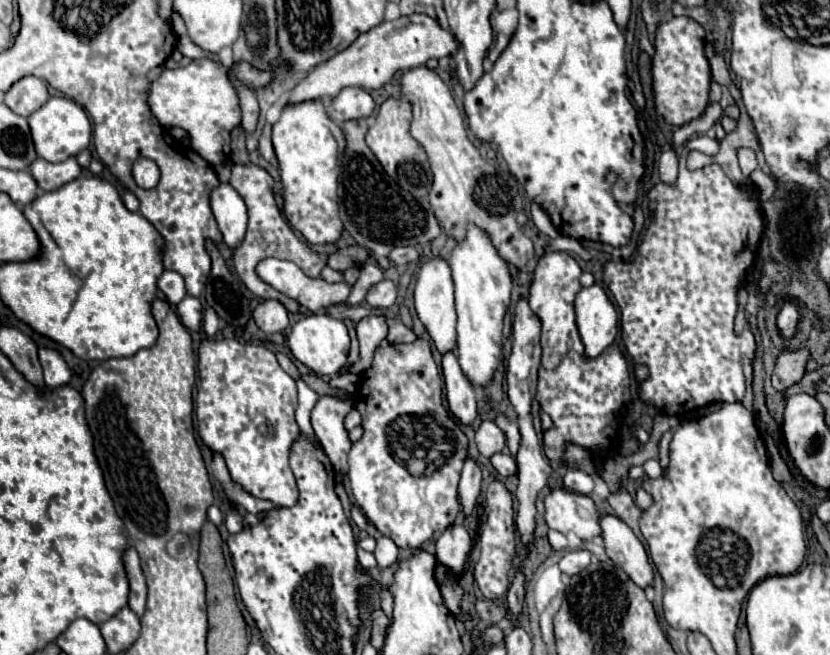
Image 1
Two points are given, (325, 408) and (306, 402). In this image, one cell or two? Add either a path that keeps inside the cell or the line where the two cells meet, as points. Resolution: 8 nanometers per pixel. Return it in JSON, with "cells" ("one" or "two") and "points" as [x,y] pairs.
{"cells":"two","points":[[320,397],[319,400],[317,400],[315,406],[313,406],[310,415],[310,421],[313,430],[315,431],[317,438],[320,440],[320,444]]}

